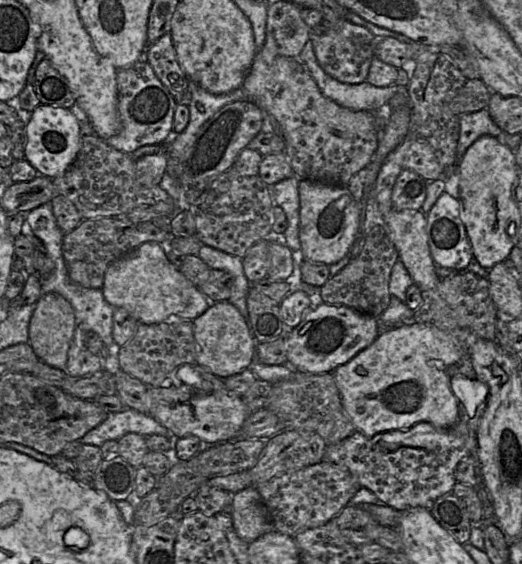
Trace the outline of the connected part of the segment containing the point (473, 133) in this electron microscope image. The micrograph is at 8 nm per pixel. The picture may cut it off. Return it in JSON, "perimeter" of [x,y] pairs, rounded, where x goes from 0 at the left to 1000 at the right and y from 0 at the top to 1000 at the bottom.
{"perimeter":[[[933,191],[881,204],[881,234],[875,254],[877,284],[918,243],[925,239],[954,245],[958,227],[943,213]]]}

